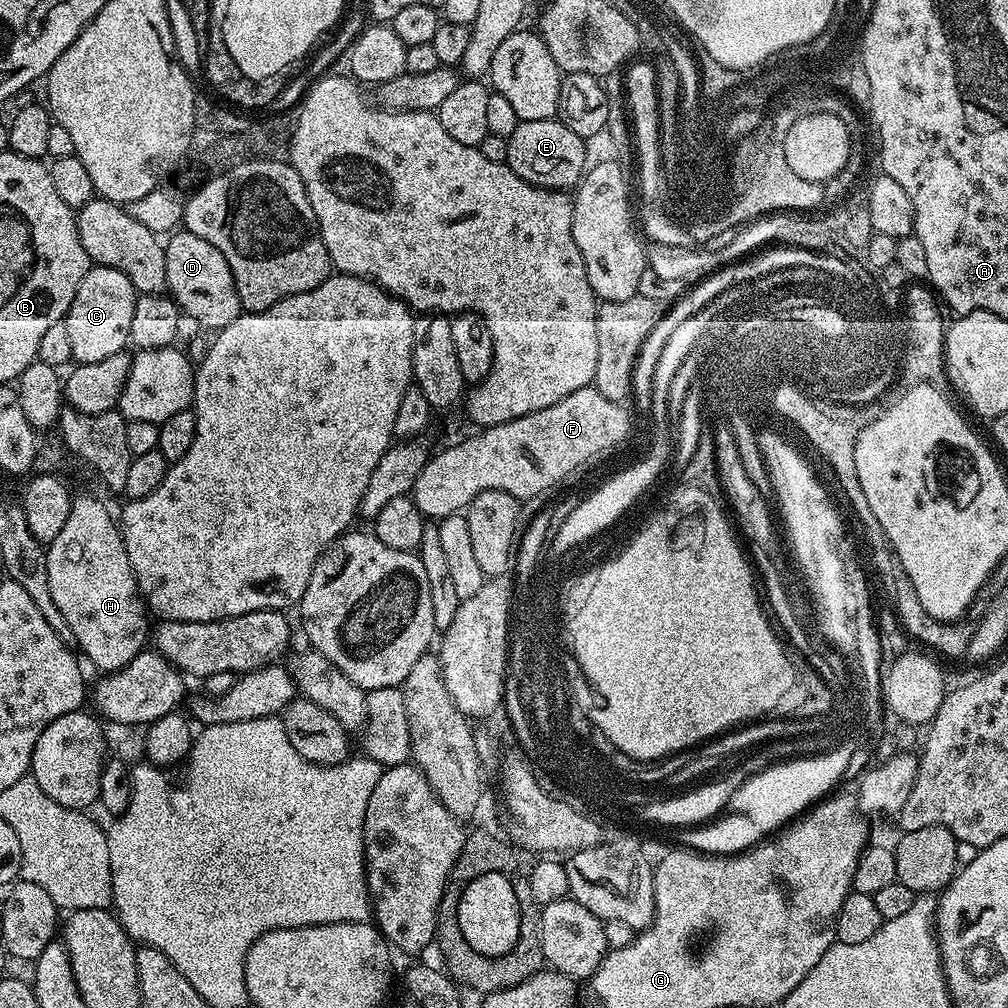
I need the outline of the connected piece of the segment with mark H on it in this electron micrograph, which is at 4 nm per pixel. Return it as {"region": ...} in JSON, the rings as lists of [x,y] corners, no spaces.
{"region":[[[84,494],[82,496],[75,495],[72,499],[71,512],[66,523],[62,526],[62,531],[54,538],[46,548],[47,554],[47,573],[49,575],[49,585],[51,598],[57,603],[58,610],[65,615],[66,622],[70,625],[70,630],[73,631],[76,643],[75,645],[79,648],[79,651],[90,658],[94,662],[97,671],[107,674],[109,672],[118,672],[126,665],[129,664],[140,651],[143,651],[145,647],[146,632],[150,630],[150,624],[148,628],[148,614],[146,606],[143,602],[143,597],[140,595],[139,588],[137,586],[136,576],[133,573],[133,567],[130,566],[129,555],[126,554],[125,542],[123,533],[119,527],[115,524],[114,516],[112,516],[109,510],[96,498]]]}

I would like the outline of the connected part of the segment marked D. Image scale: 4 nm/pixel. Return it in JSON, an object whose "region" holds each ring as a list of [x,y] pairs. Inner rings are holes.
{"region":[[[177,230],[167,237],[164,244],[166,258],[167,291],[170,293],[181,313],[204,328],[219,330],[230,326],[234,318],[242,315],[238,290],[234,286],[234,274],[222,258],[220,251],[206,238]]]}

